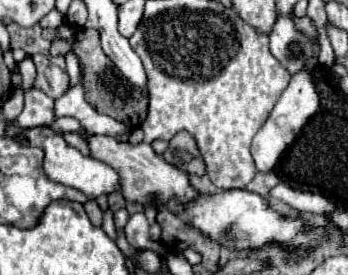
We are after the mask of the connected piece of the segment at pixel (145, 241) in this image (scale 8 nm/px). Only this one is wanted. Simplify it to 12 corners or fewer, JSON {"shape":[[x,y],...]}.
{"shape":[[144,212],[130,216],[124,226],[126,240],[138,250],[164,252],[160,242],[148,236]]}

